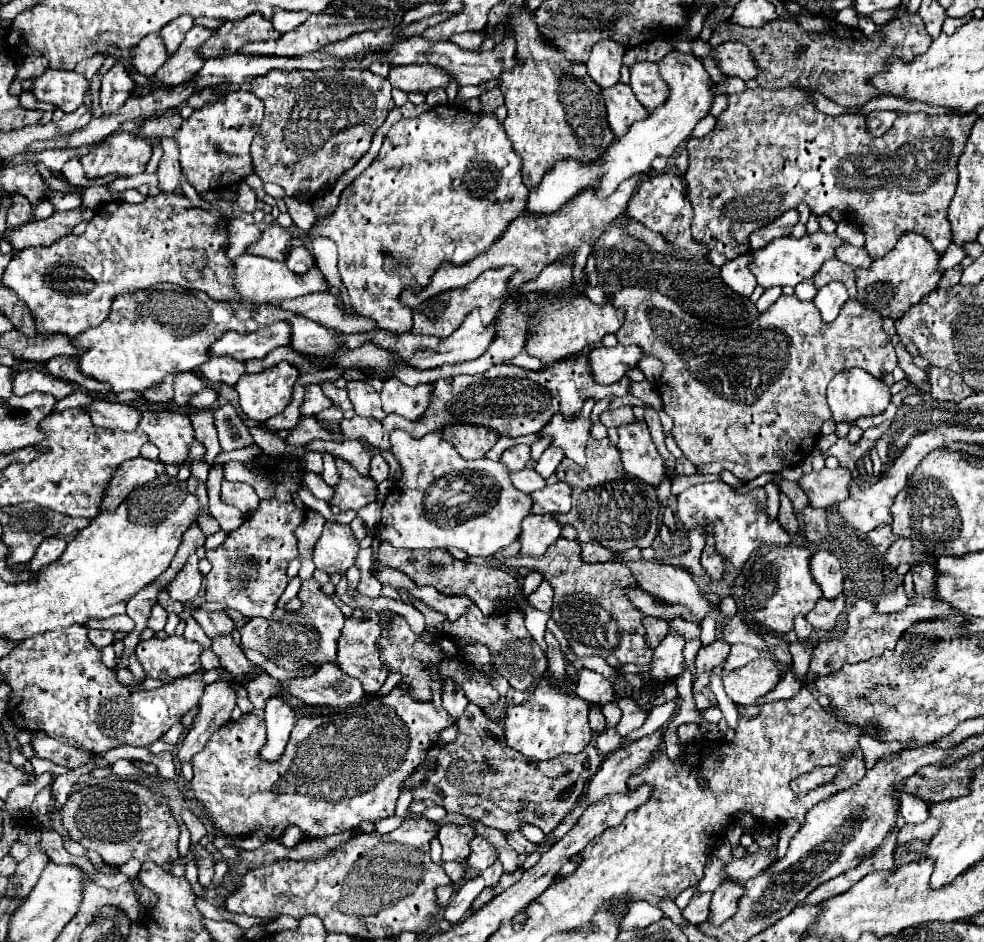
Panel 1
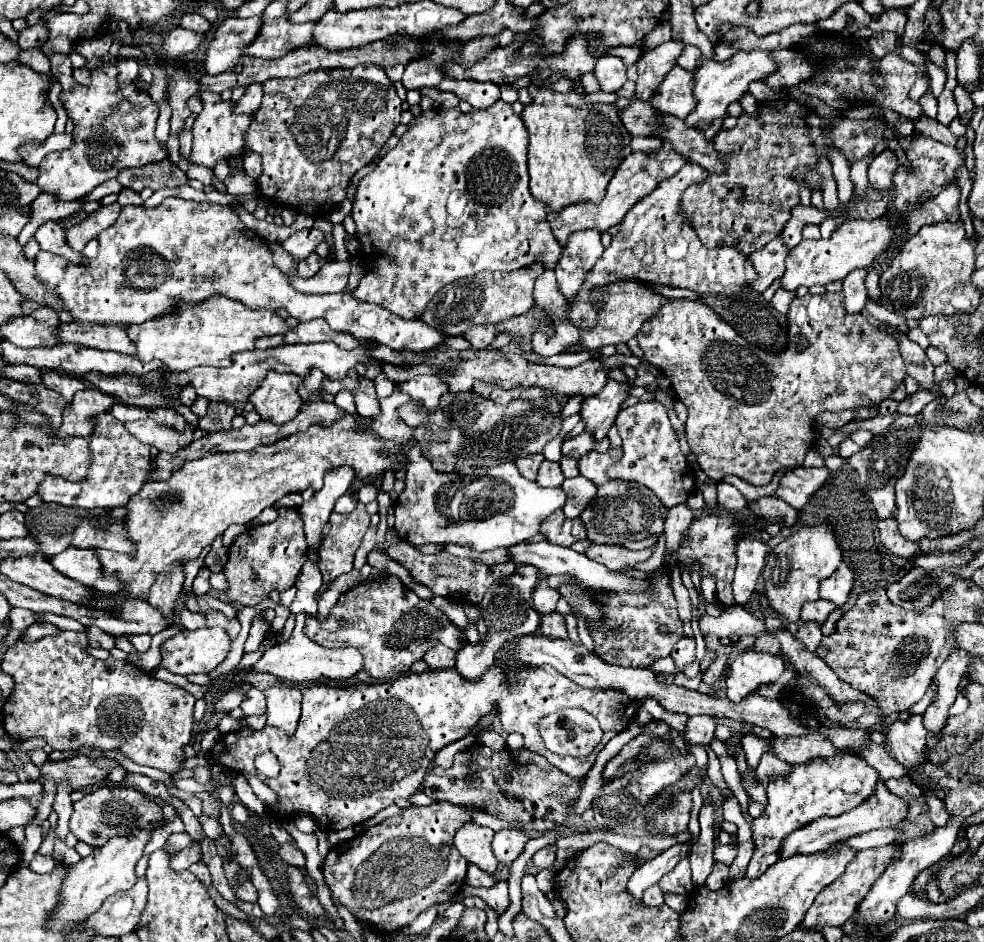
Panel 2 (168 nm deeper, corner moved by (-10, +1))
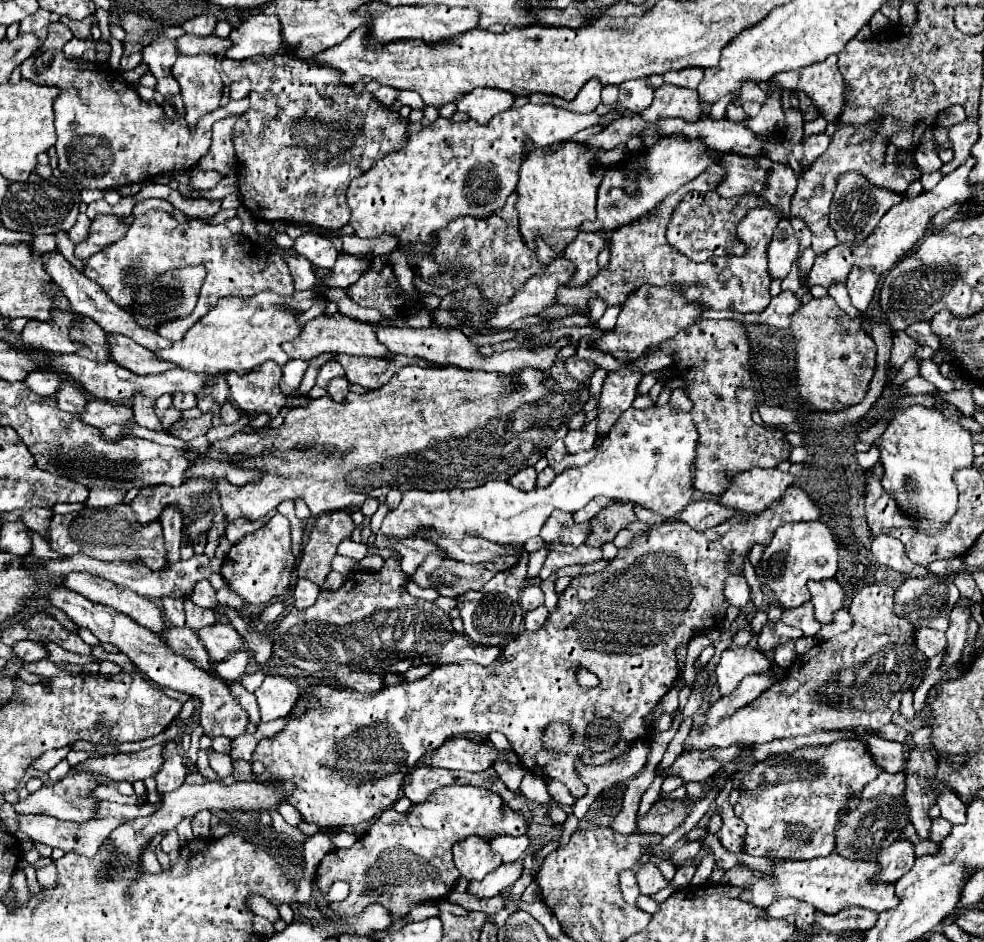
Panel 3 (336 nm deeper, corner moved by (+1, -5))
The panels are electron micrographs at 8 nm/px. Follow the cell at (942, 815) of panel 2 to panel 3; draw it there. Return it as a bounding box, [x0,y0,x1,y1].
[930,818,952,842]

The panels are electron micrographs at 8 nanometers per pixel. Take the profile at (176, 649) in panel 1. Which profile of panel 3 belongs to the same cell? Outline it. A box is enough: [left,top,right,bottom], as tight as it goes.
[198,624,242,662]

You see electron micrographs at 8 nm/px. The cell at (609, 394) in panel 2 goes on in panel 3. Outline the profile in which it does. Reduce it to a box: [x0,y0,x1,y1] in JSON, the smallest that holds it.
[598,366,640,438]

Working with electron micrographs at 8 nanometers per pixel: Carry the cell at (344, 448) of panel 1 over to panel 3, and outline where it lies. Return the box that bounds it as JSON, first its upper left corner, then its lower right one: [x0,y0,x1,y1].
[154,292,302,376]

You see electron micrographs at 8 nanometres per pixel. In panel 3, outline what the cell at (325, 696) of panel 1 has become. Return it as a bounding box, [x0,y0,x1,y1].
[214,651,249,682]

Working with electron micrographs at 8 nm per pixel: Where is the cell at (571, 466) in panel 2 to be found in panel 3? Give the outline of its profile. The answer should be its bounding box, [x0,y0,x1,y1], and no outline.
[546,440,598,474]

